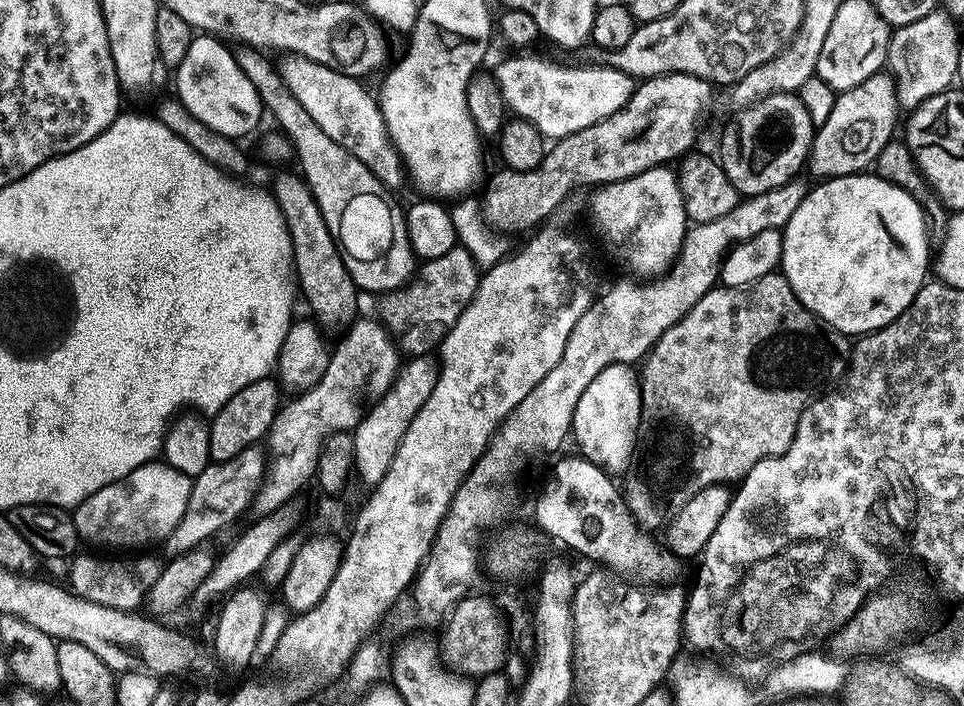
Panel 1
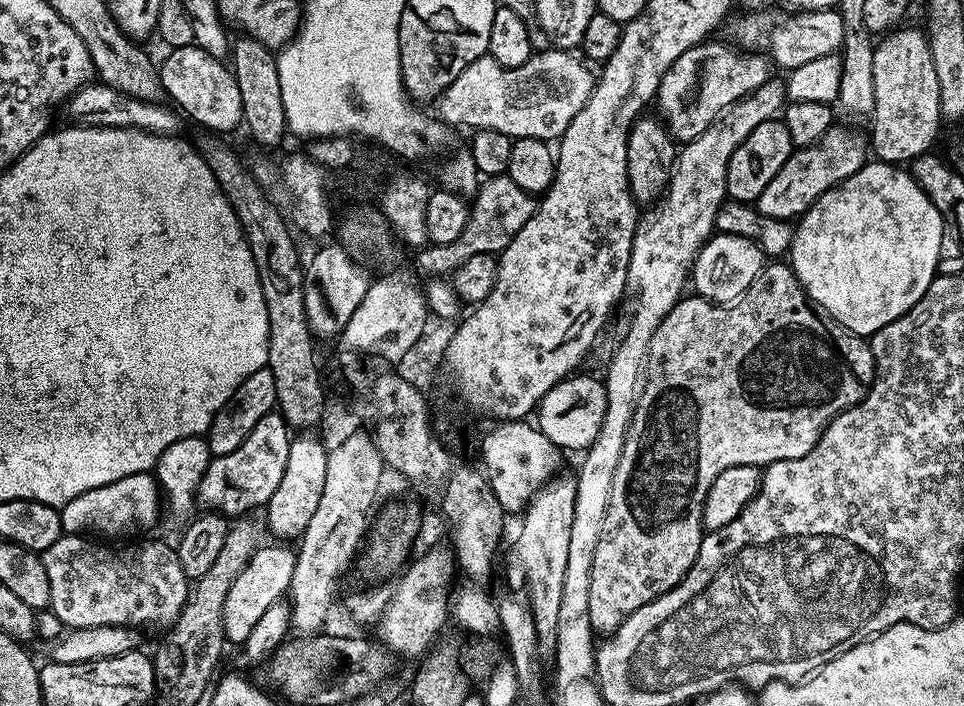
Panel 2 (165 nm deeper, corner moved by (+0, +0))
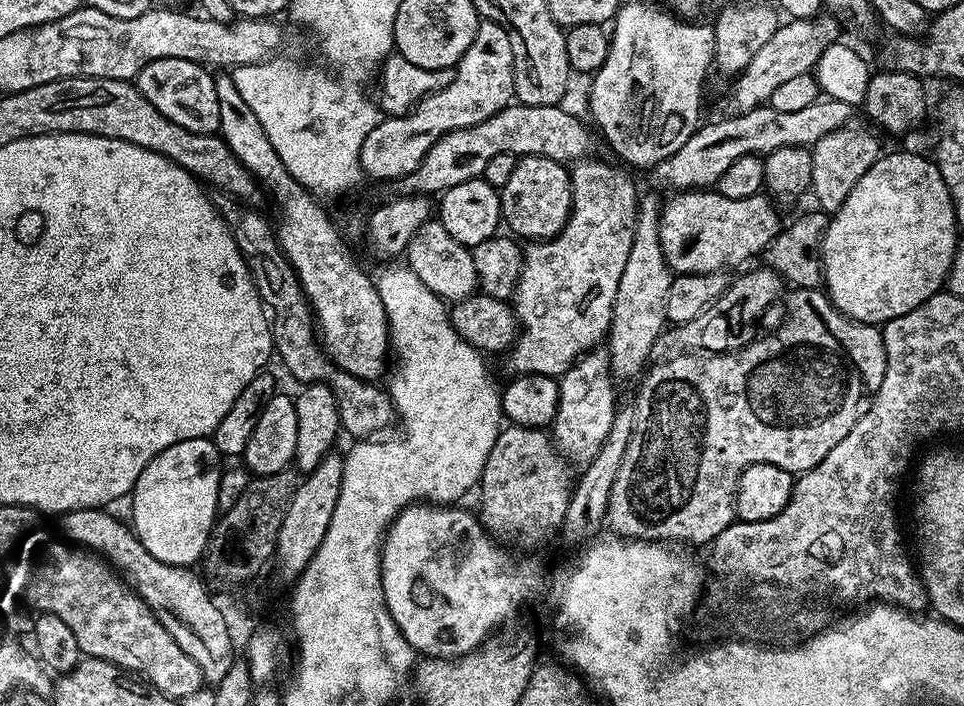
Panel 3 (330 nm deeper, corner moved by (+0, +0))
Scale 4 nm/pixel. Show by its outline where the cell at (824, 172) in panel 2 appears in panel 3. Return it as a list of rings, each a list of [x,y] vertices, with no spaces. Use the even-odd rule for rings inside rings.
[[[684,190],[673,196],[676,197],[668,205],[663,205],[658,227],[664,261],[681,276],[729,270],[735,264],[746,263],[751,256],[759,257],[782,227],[779,214],[772,209],[773,201],[764,194],[731,200],[715,190]]]

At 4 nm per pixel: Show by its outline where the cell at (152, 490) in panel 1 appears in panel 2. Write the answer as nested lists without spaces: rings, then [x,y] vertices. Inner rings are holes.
[[[139,472],[118,478],[118,482],[86,490],[86,494],[78,494],[59,509],[60,521],[65,533],[70,536],[136,538],[151,533],[148,531],[155,526],[156,519],[160,516],[160,504],[162,508],[162,493],[155,475],[152,472]]]

